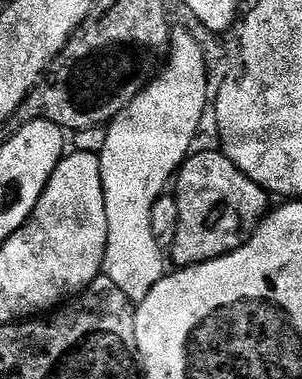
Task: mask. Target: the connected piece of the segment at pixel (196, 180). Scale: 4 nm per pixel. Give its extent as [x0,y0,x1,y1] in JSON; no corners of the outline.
[169,151,269,268]

